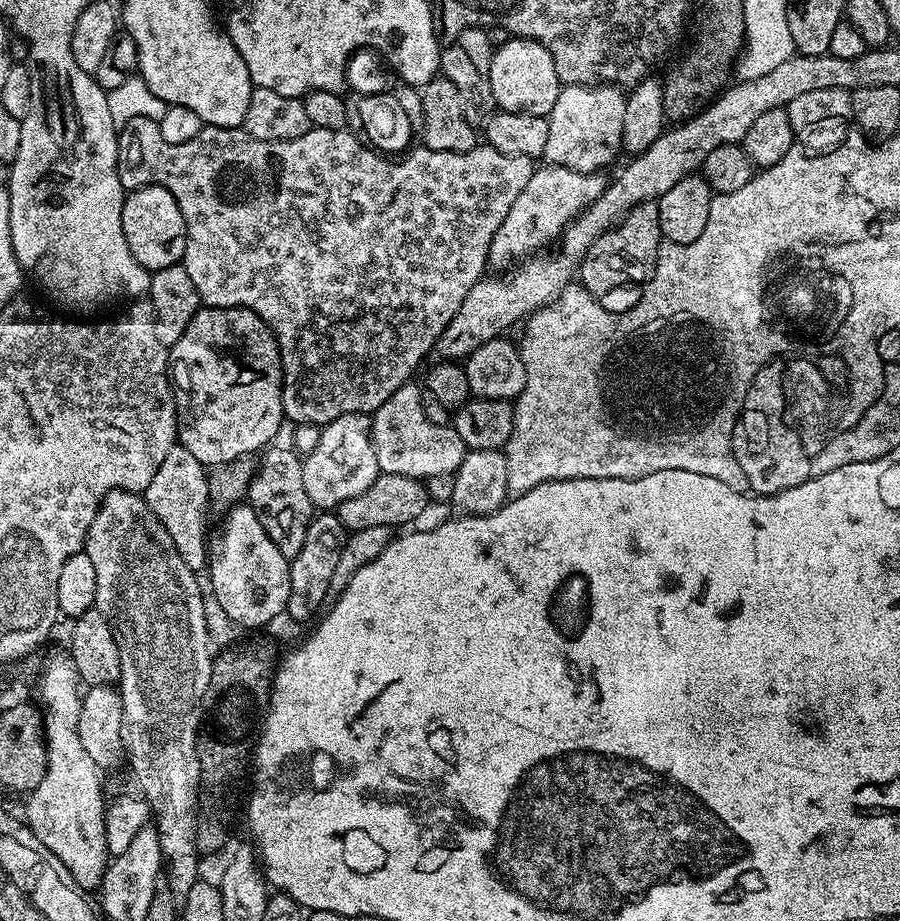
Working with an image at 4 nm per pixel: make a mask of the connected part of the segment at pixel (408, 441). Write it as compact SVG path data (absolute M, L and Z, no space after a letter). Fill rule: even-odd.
M419 383L403 384L382 402L382 406L378 406L376 412L371 413L372 445L381 473L402 474L427 481L429 476L438 474L451 476L460 468L466 451L462 438L458 438L456 429L448 424L430 422L430 418L426 418L420 401L421 391Z

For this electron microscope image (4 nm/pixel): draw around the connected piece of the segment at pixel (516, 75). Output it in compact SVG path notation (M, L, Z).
M509 38L502 47L495 49L490 62L490 90L494 90L497 109L521 112L535 116L548 116L558 102L562 85L550 50L533 40Z

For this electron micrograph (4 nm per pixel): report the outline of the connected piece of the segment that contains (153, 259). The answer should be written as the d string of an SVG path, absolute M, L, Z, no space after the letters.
M148 184L125 195L122 234L126 234L126 246L130 246L130 254L134 254L134 258L138 258L140 265L147 268L149 273L183 261L188 237L186 222L182 218L182 210L178 210L178 202L174 202L174 194L162 186Z

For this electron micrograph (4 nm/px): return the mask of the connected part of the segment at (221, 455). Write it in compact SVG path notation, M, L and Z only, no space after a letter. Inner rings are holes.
M202 306L190 318L190 326L186 326L186 334L178 338L170 349L170 379L172 387L176 394L176 434L178 442L190 450L197 458L198 462L205 466L223 466L234 460L242 460L251 457L251 452L259 453L261 450L269 447L272 440L280 432L280 423L285 423L284 407L282 406L282 386L284 384L284 371L280 361L280 347L276 341L276 336L271 328L258 314L254 314L251 308L210 308Z

